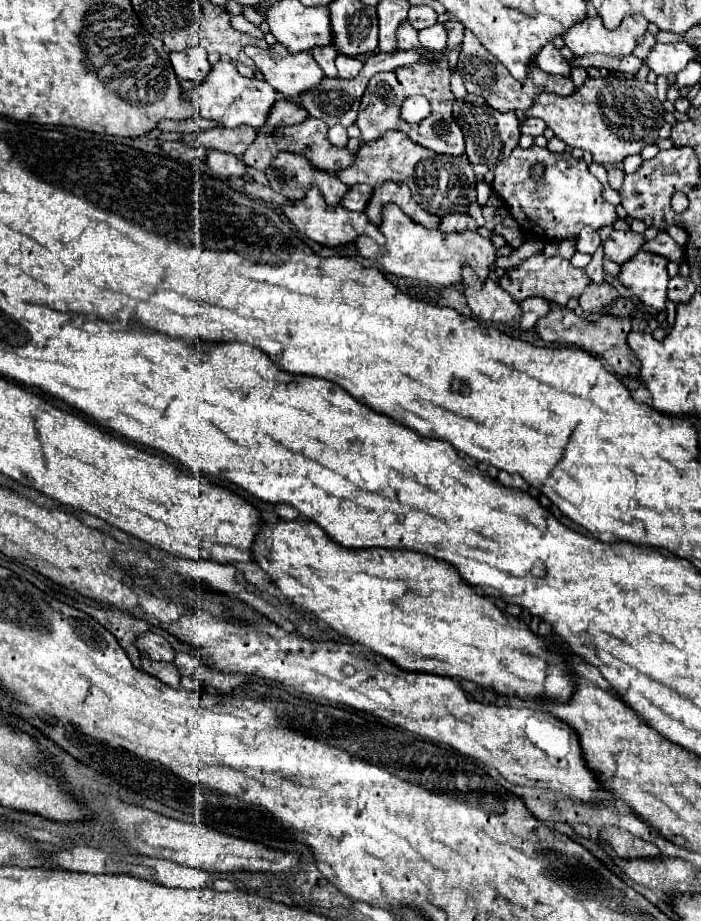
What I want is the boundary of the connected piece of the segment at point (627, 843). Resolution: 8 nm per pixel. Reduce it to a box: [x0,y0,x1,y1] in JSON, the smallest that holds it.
[599,827,661,859]

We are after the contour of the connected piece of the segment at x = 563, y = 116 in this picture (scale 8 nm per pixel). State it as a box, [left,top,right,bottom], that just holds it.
[527,79,665,163]

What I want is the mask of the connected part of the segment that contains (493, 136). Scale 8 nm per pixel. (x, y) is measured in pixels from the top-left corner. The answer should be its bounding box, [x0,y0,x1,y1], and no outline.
[453,95,521,167]

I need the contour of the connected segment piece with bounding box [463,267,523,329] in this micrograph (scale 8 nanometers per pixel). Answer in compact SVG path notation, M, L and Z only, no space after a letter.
M463 267L463 289L469 309L477 319L501 323L511 329L519 327L523 315L519 303L513 301L511 295L503 291L495 281L487 279L483 283L469 267Z

